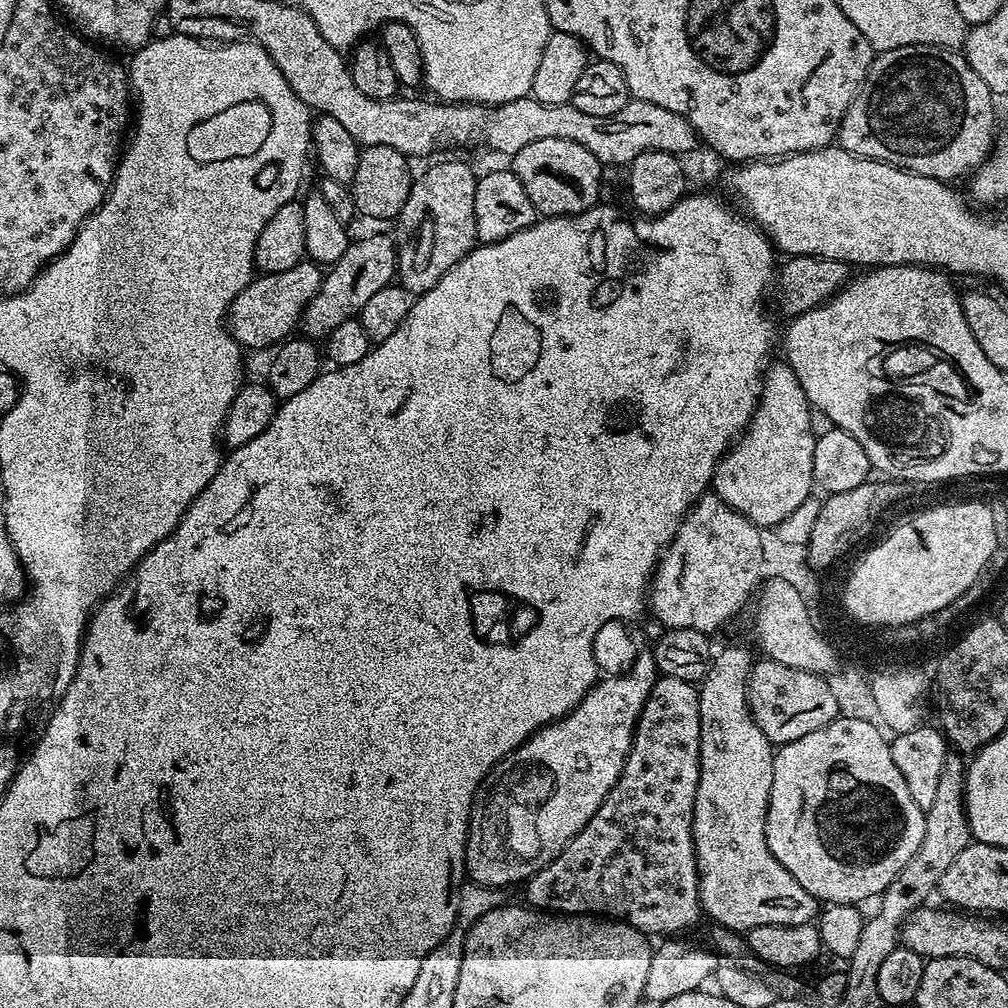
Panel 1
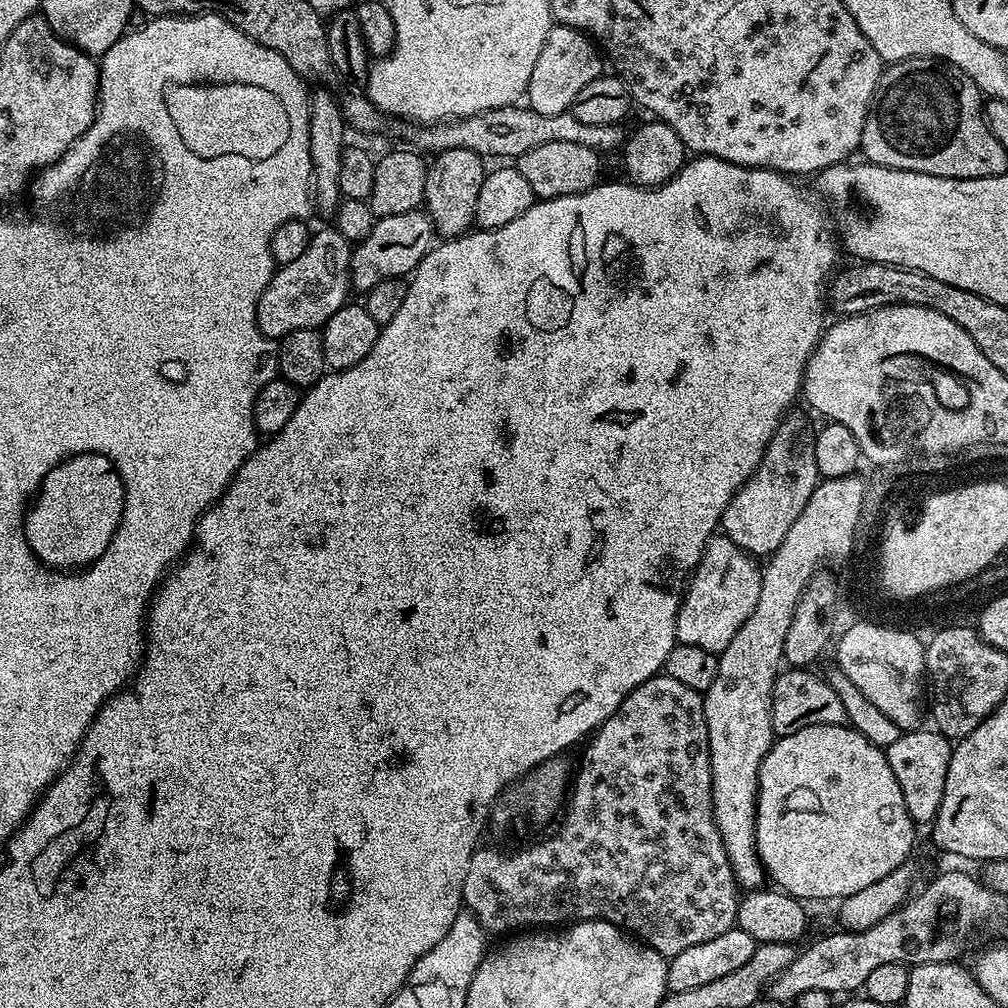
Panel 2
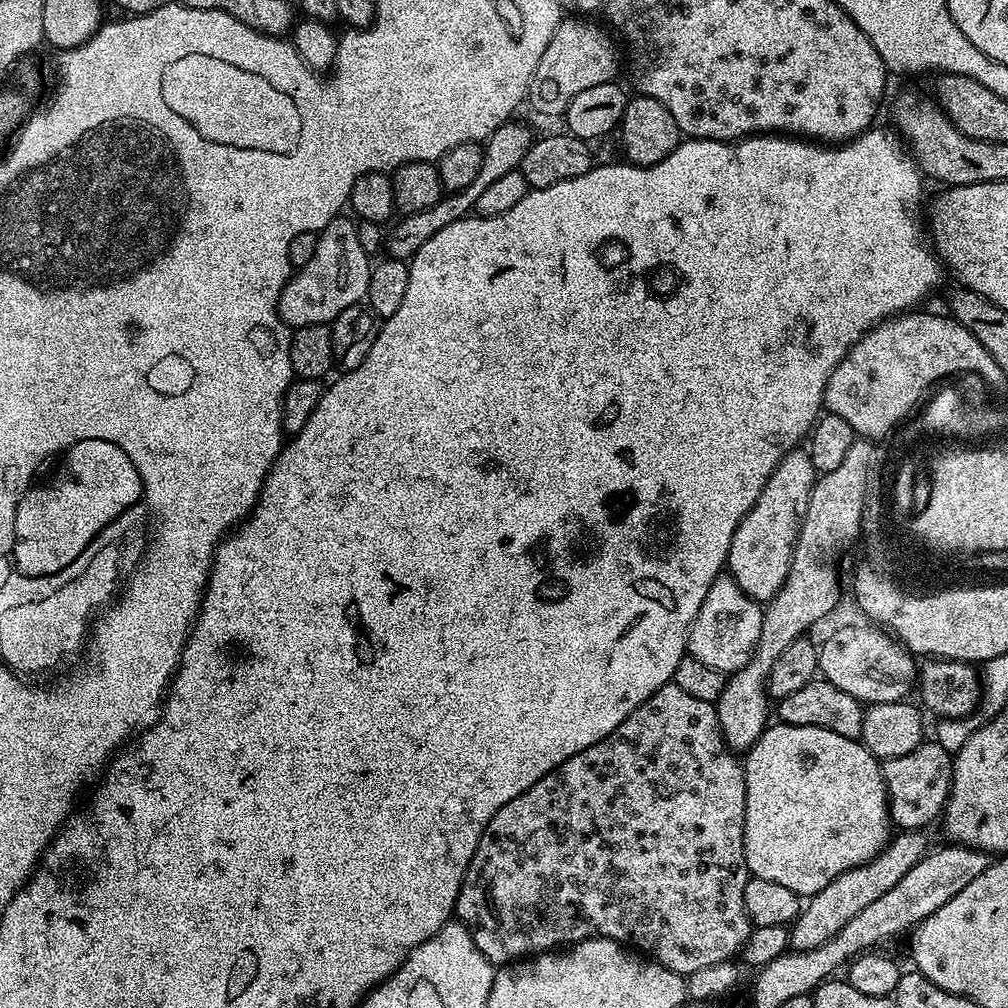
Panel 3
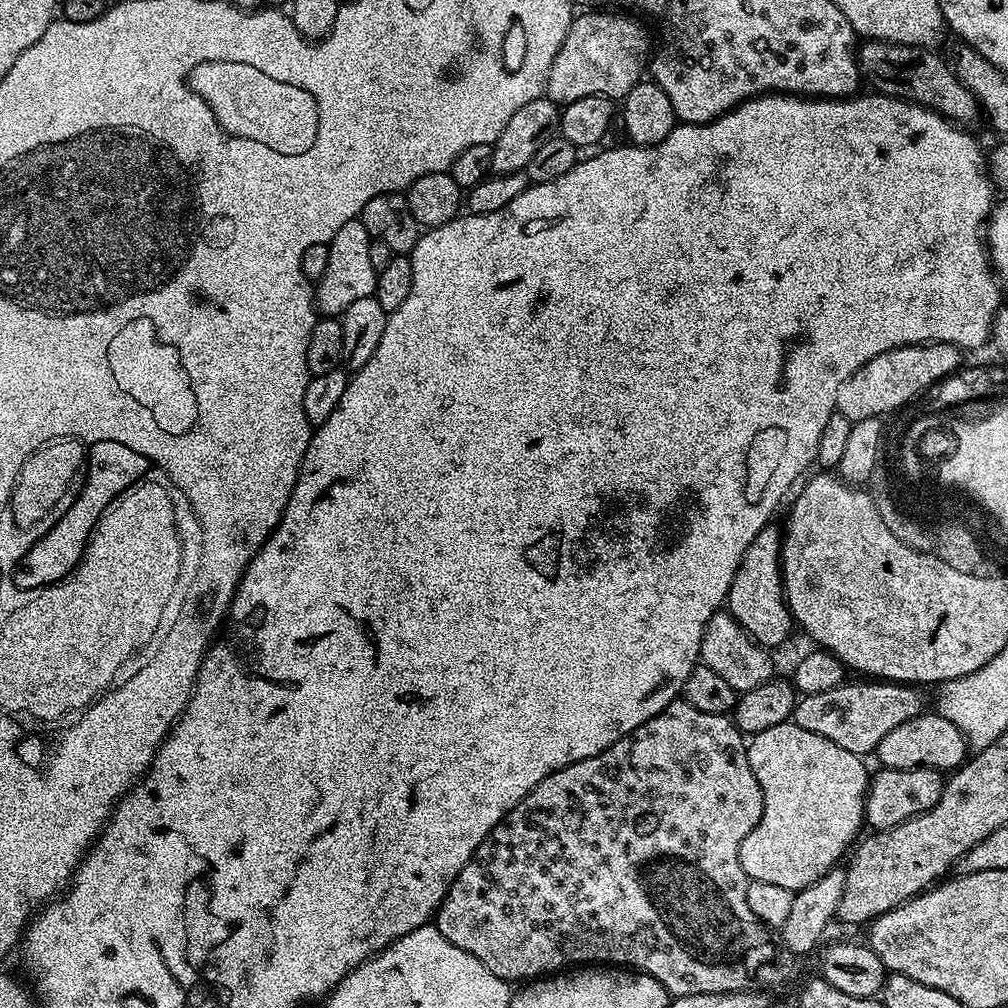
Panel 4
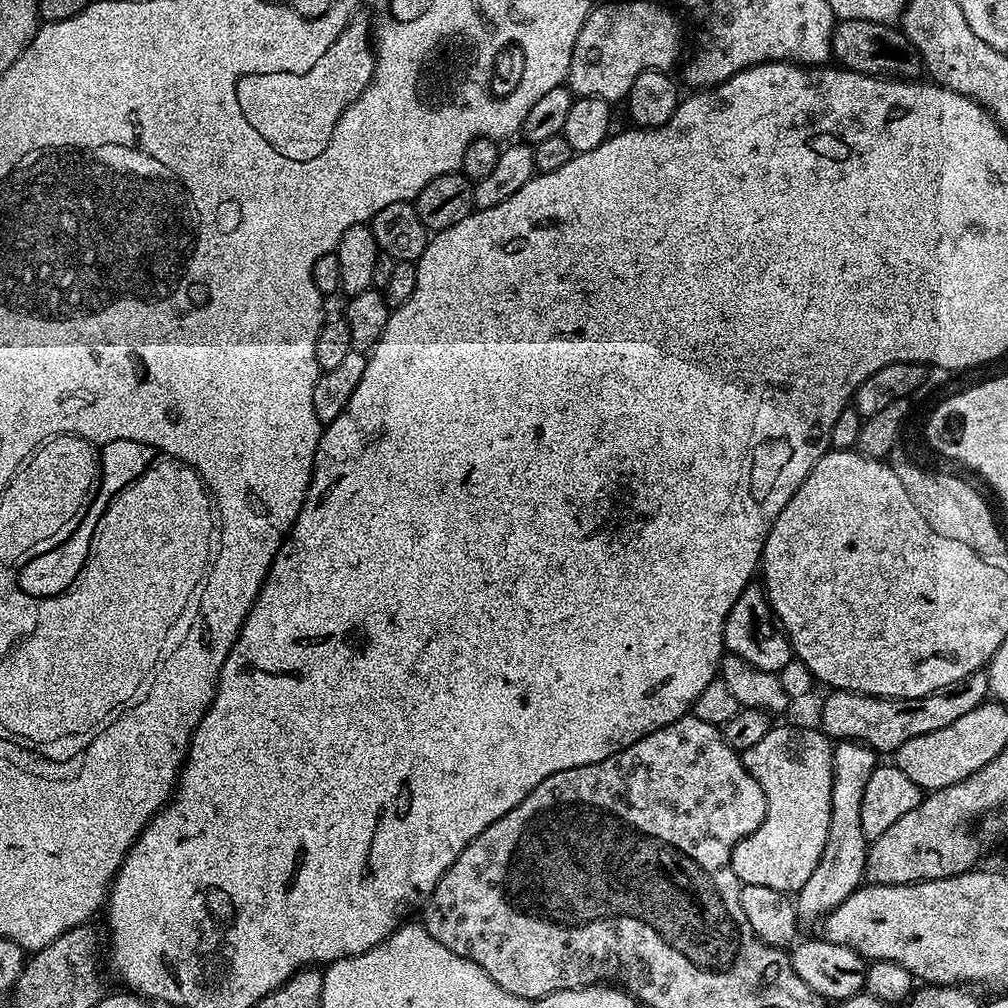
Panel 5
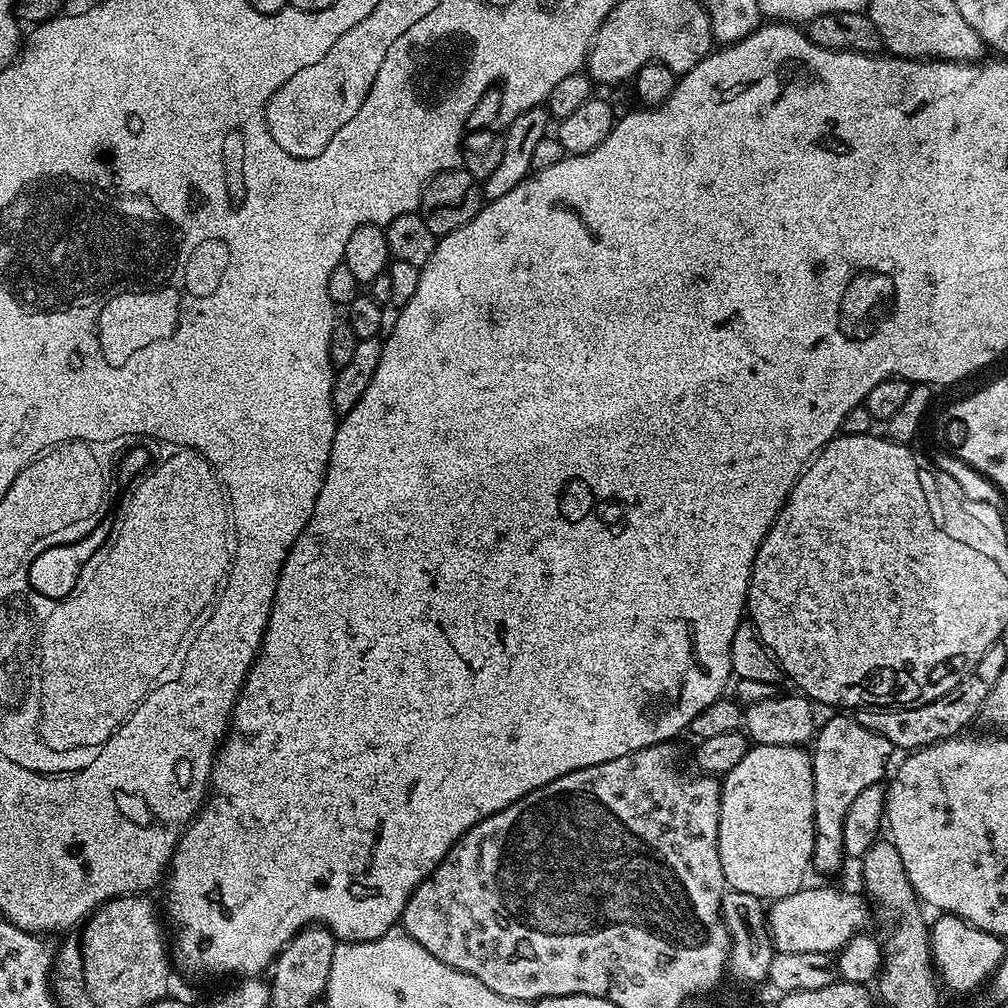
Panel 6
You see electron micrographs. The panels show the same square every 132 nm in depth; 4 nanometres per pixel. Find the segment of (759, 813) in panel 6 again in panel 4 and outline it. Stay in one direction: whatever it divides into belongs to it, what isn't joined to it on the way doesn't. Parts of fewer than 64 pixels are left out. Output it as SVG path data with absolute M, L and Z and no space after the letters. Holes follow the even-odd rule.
M791 722L755 733L747 746L750 770L754 770L754 778L758 778L764 809L758 826L746 834L740 847L742 870L749 880L786 886L786 890L797 893L837 867L861 835L860 827L863 829L866 824L864 800L868 797L870 768L861 757L842 750L838 742L830 742L830 738L822 738L822 734L810 734L810 730L802 730L802 726Z

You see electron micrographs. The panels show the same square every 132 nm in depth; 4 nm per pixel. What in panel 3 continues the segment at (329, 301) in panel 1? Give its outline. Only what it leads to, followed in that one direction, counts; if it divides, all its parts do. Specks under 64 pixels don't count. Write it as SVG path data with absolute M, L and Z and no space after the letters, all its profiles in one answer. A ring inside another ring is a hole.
M513 118L507 124L498 126L498 130L494 130L494 134L488 136L483 145L482 166L476 177L471 180L470 186L466 186L461 192L445 195L433 208L407 213L403 218L400 218L404 220L398 221L399 219L397 219L395 221L395 224L397 223L396 229L390 232L386 240L386 252L389 257L407 261L419 248L426 246L426 242L430 242L430 238L434 238L434 234L438 234L438 230L443 230L445 226L450 226L450 222L458 222L462 217L469 215L475 209L478 197L497 178L503 178L505 174L519 169L522 158L526 158L526 150L530 150L534 133L526 125L519 124L518 121L519 119Z

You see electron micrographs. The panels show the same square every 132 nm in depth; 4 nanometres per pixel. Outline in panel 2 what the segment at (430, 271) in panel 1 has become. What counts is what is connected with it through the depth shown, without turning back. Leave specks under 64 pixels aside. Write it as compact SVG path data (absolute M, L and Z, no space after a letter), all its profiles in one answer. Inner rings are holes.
M451 148L445 152L435 153L428 164L426 174L426 194L423 207L432 220L432 227L441 237L463 236L473 227L476 219L478 190L486 175L485 157L474 150Z

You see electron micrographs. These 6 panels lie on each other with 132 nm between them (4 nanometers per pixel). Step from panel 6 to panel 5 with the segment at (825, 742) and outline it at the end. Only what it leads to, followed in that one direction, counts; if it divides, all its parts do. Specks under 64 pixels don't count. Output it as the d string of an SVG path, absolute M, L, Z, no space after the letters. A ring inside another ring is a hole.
M841 740L833 747L830 830L826 834L826 846L822 846L822 858L818 858L818 866L814 866L814 874L806 878L806 886L802 886L794 896L796 915L801 921L819 921L861 887L870 843L862 834L862 794L866 791L866 782L870 782L870 774L877 766L877 753L867 744Z

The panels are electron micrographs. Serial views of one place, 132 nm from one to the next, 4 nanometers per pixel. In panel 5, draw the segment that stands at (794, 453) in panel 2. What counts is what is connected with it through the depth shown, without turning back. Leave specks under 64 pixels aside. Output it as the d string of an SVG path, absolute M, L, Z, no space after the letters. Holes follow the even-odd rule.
M759 583L747 584L738 594L738 602L730 606L730 614L724 627L724 647L731 655L750 662L758 670L778 673L794 659L788 635L781 628L779 620L772 612L768 596Z

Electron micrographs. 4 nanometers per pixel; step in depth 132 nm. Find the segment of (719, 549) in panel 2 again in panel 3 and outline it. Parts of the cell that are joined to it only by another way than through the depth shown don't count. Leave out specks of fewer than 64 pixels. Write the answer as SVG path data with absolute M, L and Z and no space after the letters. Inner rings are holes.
M721 574L714 586L710 586L706 602L702 602L702 610L698 610L692 629L688 631L687 655L725 674L742 670L756 649L758 634L762 634L763 617L764 608L751 600L731 576Z

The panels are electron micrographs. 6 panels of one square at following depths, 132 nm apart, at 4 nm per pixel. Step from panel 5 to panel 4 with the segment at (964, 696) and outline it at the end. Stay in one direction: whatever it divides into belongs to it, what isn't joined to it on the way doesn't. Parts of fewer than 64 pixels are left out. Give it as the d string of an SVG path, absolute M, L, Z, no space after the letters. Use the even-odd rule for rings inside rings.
M843 682L821 693L801 695L792 712L791 723L802 726L802 730L810 730L810 734L822 734L822 738L838 742L842 750L850 750L850 754L864 758L867 752L868 755L875 753L878 742L882 742L890 730L925 711L924 696L920 693L923 691L919 687L895 682L860 683L864 684Z

